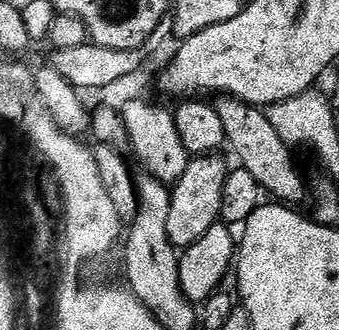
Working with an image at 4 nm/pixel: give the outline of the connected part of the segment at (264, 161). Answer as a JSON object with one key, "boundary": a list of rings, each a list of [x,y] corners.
{"boundary":[[[220,97],[214,103],[218,117],[222,117],[222,129],[226,129],[226,143],[236,154],[235,162],[246,169],[246,173],[254,176],[258,181],[261,192],[268,191],[273,200],[284,205],[300,205],[303,199],[310,195],[310,187],[300,176],[300,167],[292,156],[293,148],[278,135],[277,130],[267,121],[267,113],[264,109],[253,107],[250,103],[244,103],[241,99]]]}

